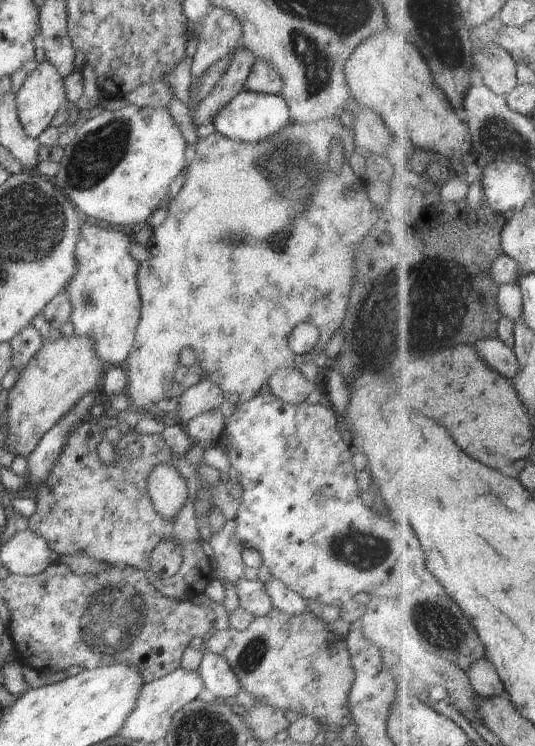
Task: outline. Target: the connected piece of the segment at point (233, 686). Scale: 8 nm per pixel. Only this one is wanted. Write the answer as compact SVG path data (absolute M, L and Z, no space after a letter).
M204 649L200 666L197 668L204 686L216 696L217 699L236 696L241 689L244 689L232 672L228 661L223 656Z

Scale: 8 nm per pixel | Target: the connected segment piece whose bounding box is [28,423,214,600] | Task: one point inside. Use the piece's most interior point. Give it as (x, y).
(75, 507)

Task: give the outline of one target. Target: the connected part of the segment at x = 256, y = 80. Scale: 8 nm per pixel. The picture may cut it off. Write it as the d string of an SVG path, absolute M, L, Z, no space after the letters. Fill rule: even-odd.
M257 58L251 66L244 90L280 95L283 91L283 78L266 59Z

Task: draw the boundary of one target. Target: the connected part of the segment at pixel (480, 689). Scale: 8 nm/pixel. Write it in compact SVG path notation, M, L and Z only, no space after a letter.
M489 657L475 661L468 674L474 688L483 697L497 697L507 692L504 679Z

